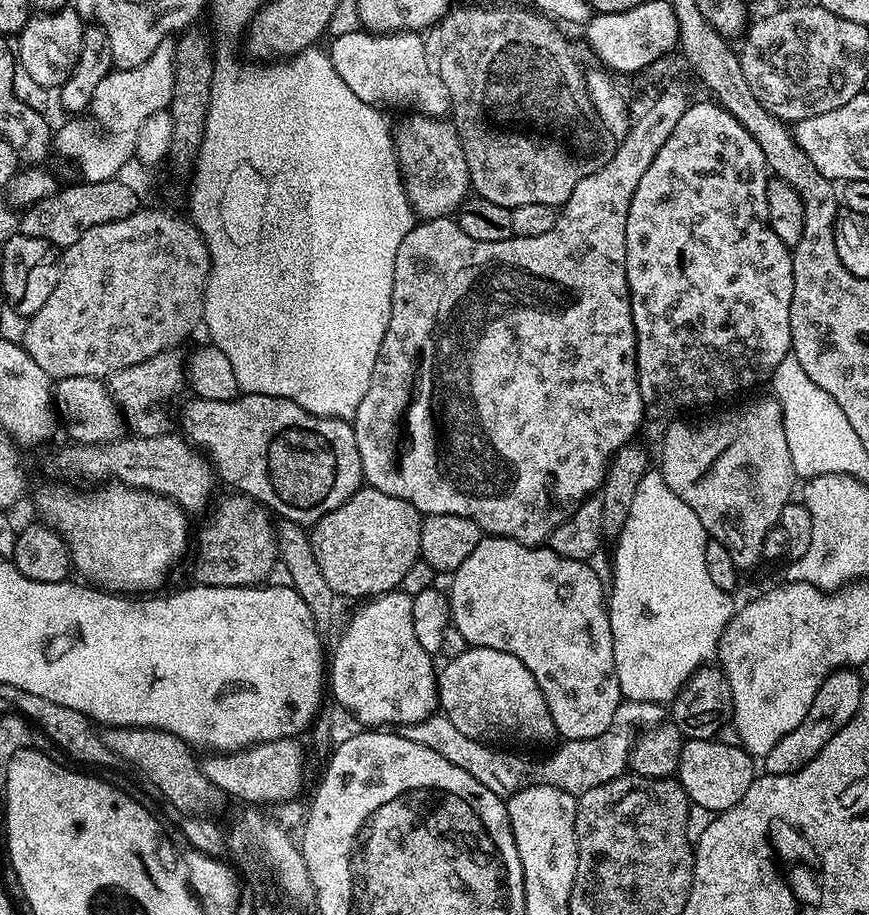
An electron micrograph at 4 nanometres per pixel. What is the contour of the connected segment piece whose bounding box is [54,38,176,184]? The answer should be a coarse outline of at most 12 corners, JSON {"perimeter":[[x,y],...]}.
{"perimeter":[[176,40],[116,68],[90,109],[104,127],[68,124],[54,144],[89,184],[133,159],[138,126],[172,103]]}

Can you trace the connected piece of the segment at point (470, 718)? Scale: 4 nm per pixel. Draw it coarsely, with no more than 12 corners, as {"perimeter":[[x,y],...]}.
{"perimeter":[[468,646],[439,669],[438,708],[481,742],[557,739],[534,674]]}

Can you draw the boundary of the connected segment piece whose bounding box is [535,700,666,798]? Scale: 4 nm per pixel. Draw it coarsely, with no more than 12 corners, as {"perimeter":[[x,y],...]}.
{"perimeter":[[624,700],[598,738],[564,740],[535,779],[578,798],[625,775],[636,727],[663,703]]}

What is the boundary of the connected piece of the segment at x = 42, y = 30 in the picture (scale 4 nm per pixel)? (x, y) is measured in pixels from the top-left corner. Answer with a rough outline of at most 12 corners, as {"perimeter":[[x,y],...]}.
{"perimeter":[[72,6],[29,15],[19,67],[59,89],[78,62],[85,21]]}

